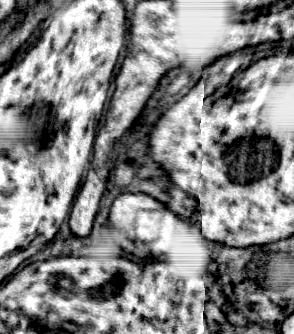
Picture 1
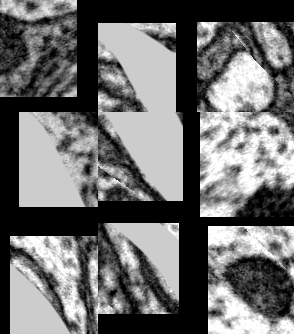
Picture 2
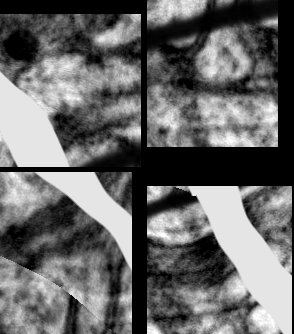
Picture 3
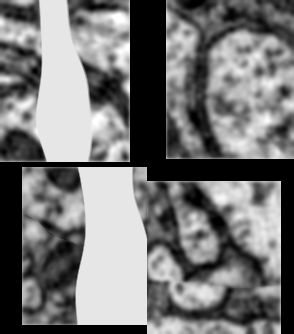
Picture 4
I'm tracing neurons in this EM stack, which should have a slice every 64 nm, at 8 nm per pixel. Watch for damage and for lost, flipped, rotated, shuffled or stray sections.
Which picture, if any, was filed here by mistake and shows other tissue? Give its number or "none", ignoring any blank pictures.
none

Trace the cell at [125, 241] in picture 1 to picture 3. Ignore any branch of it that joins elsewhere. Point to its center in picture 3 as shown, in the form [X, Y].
[221, 59]

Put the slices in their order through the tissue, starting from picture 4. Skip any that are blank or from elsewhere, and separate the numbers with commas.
4, 3, 2, 1

